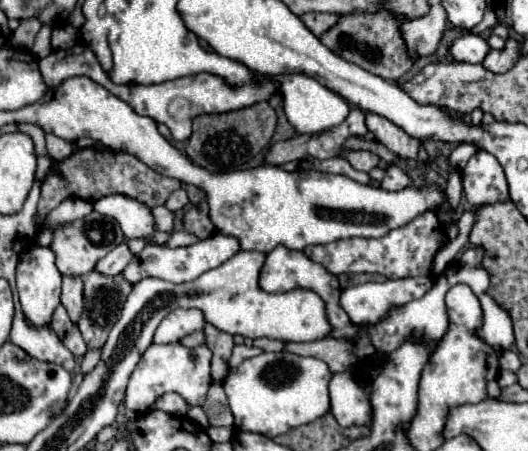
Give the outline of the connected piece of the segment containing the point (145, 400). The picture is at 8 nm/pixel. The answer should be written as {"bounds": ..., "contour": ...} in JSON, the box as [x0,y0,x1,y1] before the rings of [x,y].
{"bounds":[126,343,212,413],"contour":[[[182,343],[150,345],[130,377],[130,383],[126,389],[126,407],[136,413],[146,413],[152,409],[154,401],[168,391],[182,395],[190,407],[204,405],[208,387],[212,385],[210,361],[212,361],[212,351],[208,349],[206,343],[192,349],[184,347]]]}

